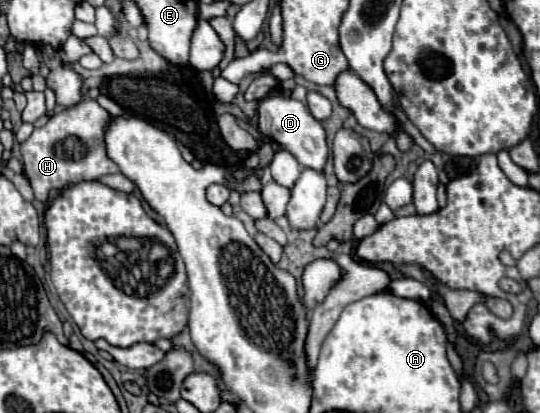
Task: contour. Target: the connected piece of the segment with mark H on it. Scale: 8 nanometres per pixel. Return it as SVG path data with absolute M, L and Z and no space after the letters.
M85 99L71 109L63 109L47 121L45 127L35 129L31 137L19 143L21 159L25 165L25 177L29 179L35 199L45 203L49 191L63 189L69 183L93 181L101 175L119 173L119 167L107 157L105 151L105 127L111 123L113 115L103 109L95 99Z

